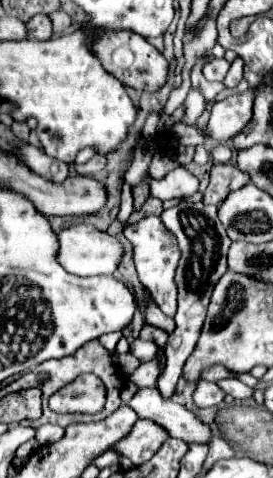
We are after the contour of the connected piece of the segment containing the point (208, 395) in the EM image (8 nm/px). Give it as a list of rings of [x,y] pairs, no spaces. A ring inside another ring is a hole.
[[[200,380],[194,392],[194,404],[198,408],[210,408],[210,406],[218,406],[224,402],[224,392],[214,384],[214,382],[206,382]]]

